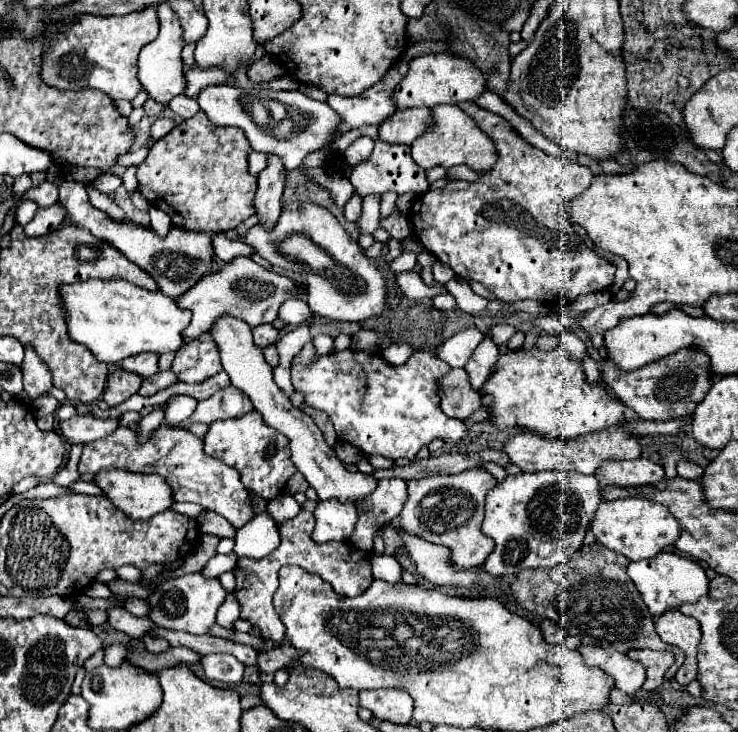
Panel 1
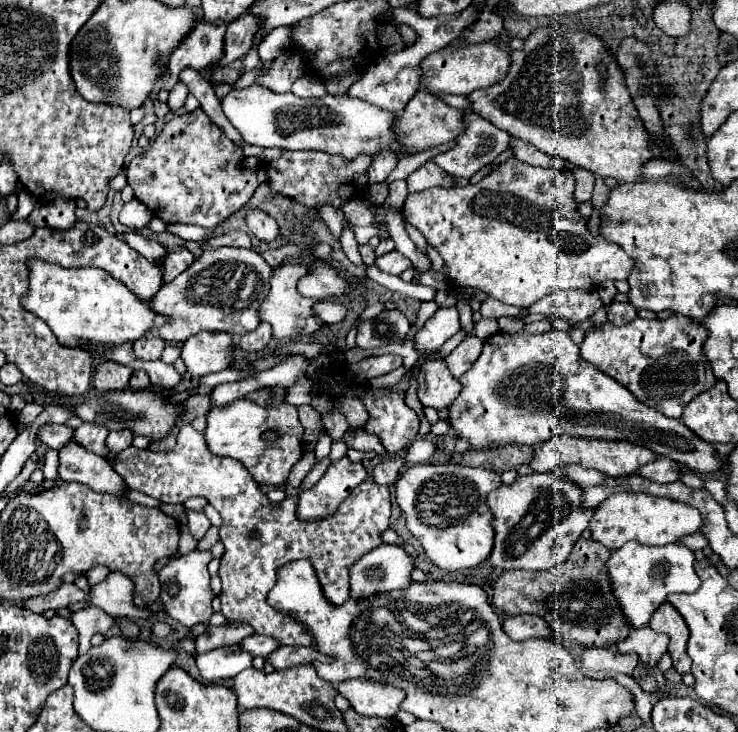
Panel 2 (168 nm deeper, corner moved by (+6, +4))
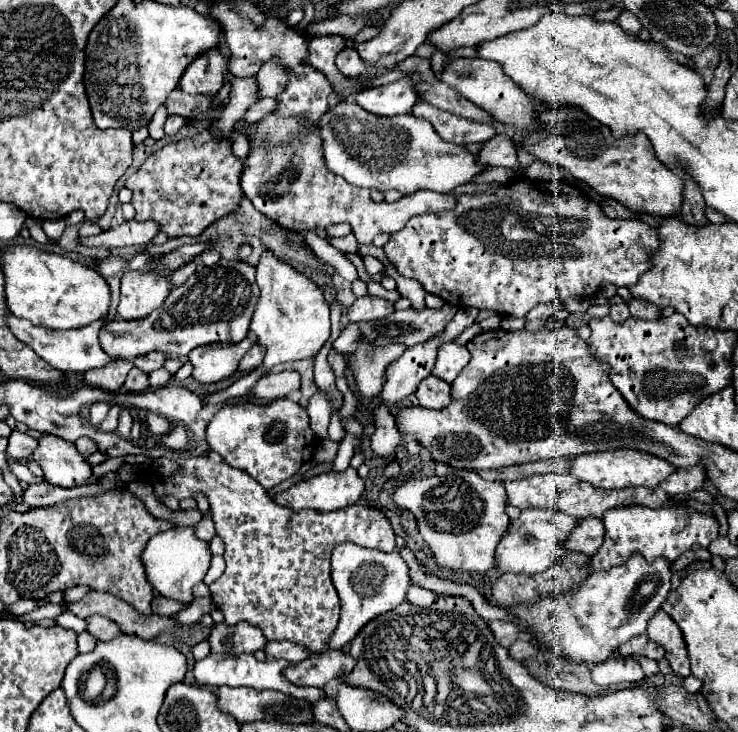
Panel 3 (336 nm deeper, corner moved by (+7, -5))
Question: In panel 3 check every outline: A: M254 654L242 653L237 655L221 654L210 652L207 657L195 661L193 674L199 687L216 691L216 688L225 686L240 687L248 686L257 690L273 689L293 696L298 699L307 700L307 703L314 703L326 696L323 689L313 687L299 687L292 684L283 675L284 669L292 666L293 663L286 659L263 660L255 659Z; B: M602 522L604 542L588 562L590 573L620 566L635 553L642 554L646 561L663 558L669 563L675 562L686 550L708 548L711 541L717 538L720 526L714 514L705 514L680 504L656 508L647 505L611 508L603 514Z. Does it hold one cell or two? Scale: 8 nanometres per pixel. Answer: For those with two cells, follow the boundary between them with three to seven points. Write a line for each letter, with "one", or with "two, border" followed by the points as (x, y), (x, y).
A: one
B: one

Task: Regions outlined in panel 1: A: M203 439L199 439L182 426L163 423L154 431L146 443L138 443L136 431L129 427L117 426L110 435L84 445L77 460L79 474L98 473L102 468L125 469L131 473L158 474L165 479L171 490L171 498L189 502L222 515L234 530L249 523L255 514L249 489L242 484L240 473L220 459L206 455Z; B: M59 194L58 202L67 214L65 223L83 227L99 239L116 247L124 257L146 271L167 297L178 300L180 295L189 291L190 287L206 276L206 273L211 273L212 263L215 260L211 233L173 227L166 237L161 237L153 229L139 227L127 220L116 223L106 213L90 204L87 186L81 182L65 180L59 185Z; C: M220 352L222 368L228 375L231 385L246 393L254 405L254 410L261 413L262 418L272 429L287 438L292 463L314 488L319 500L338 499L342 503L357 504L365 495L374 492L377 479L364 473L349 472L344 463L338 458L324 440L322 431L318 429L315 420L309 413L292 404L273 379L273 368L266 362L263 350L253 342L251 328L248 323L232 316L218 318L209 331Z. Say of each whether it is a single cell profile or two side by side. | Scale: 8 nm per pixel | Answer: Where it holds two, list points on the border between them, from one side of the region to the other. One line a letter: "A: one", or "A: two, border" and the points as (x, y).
A: one
B: one
C: one

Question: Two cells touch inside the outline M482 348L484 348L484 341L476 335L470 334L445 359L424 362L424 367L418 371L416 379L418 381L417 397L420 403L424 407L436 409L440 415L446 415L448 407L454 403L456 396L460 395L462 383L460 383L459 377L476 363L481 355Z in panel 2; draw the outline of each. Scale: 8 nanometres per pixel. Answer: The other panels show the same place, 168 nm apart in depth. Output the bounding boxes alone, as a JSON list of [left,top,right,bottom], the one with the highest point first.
[[444,334,484,378],[416,359,462,415]]

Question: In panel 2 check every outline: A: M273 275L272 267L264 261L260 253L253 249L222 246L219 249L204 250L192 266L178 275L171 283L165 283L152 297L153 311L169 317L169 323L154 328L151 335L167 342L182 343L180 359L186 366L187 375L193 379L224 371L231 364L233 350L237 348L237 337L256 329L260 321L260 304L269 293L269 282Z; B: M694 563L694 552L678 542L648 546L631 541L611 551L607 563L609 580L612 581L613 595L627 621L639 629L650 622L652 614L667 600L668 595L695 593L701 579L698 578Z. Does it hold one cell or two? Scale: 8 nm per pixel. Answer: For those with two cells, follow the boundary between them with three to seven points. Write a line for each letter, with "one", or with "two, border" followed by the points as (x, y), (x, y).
A: two, border (236, 337), (224, 331), (200, 330), (181, 342)
B: one

